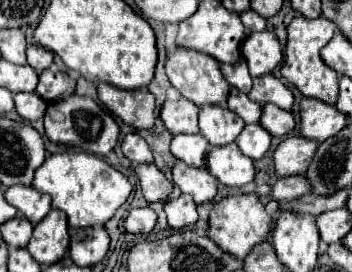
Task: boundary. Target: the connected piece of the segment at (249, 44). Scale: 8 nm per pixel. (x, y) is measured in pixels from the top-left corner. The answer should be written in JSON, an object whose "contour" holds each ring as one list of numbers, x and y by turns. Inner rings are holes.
{"contour":[[255,32,243,42,243,58,249,64,253,78,273,72,273,68,283,60,283,50,273,32]]}

